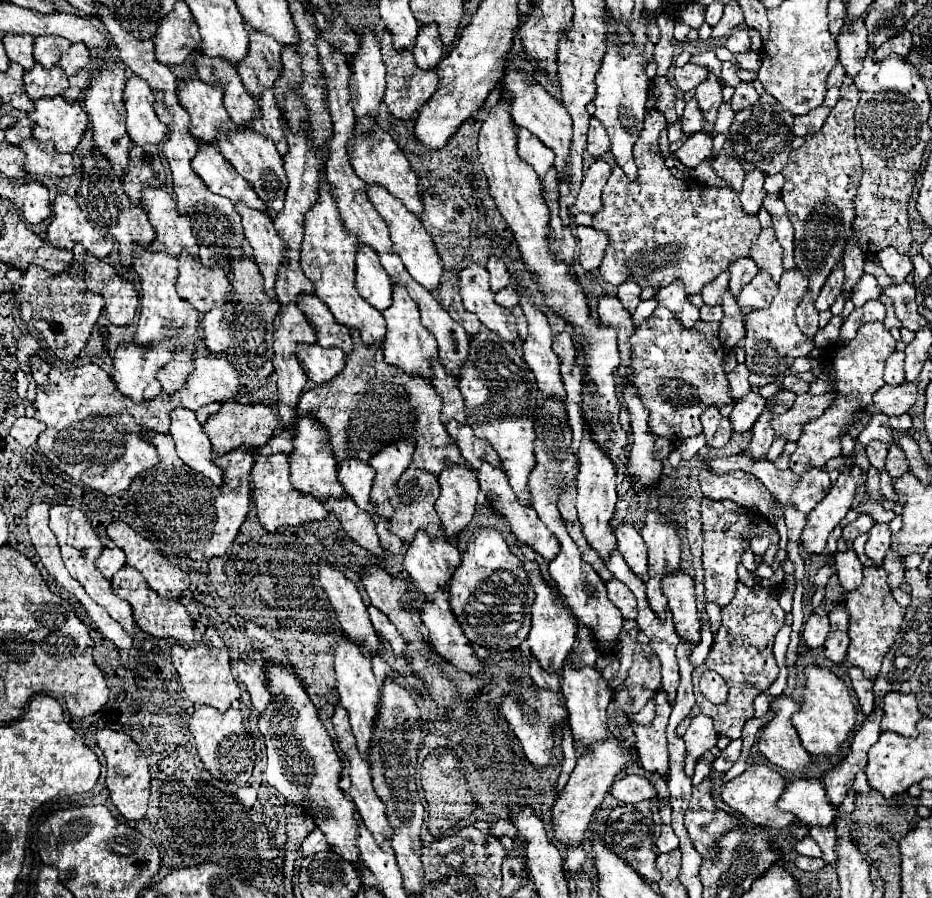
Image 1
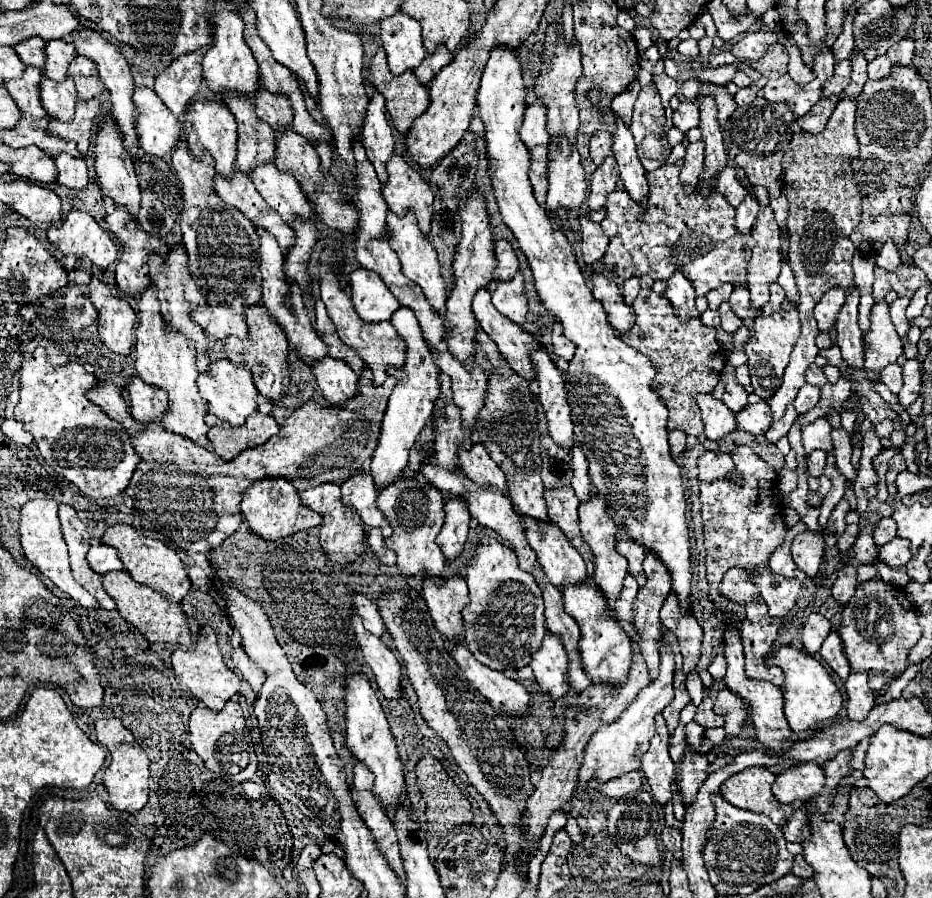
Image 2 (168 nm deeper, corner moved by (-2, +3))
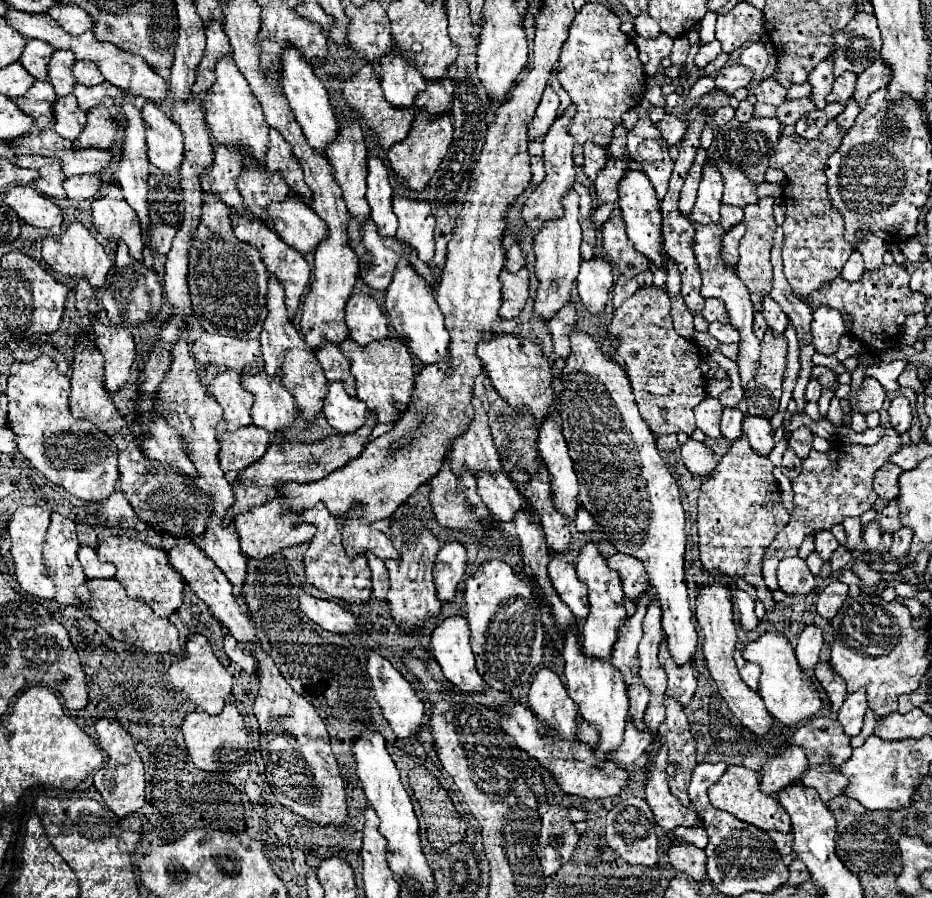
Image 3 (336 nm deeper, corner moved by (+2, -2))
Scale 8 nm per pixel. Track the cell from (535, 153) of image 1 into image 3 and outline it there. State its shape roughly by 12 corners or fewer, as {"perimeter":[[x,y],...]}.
{"perimeter":[[544,89],[528,127],[528,139],[548,133],[556,119],[558,95]]}

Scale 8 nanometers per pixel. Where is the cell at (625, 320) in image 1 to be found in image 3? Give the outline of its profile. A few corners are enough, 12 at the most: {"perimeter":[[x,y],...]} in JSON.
{"perimeter":[[606,259],[582,261],[576,287],[598,315],[606,307],[612,267]]}

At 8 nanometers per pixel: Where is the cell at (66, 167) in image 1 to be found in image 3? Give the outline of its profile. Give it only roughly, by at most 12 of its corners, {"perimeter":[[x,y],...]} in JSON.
{"perimeter":[[100,175],[68,177],[68,199],[94,199],[102,185]]}

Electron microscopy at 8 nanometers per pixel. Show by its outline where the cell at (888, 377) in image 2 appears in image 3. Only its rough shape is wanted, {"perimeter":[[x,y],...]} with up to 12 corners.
{"perimeter":[[866,377],[850,399],[852,411],[880,411],[886,391],[874,377]]}

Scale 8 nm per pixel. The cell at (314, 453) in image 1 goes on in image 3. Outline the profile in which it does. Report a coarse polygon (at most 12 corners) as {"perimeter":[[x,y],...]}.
{"perimeter":[[324,505],[300,517],[318,529],[304,555],[306,581],[330,597],[368,603],[366,557],[348,561]]}

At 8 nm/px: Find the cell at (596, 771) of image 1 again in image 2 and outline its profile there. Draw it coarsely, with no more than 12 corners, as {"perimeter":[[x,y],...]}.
{"perimeter":[[674,656],[584,750],[576,794],[640,768],[654,716],[674,696]]}

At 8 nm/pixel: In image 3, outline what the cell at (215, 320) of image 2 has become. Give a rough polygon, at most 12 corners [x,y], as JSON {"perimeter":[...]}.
{"perimeter":[[200,333],[192,355],[202,365],[260,373],[258,341]]}

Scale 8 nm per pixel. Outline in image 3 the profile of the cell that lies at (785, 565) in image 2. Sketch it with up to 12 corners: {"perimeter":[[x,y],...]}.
{"perimeter":[[876,445],[810,451],[792,481],[794,511],[762,559],[776,570],[808,533],[872,509],[874,473],[902,447]]}

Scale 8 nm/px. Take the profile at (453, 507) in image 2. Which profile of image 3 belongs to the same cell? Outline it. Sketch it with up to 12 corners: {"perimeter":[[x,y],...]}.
{"perimeter":[[446,543],[434,565],[442,603],[454,601],[466,571],[466,549]]}

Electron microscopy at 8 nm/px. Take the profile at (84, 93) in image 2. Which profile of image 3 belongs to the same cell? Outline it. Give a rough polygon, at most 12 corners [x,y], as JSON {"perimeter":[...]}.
{"perimeter":[[76,85],[74,95],[80,107],[96,107],[108,97],[122,97],[114,85]]}

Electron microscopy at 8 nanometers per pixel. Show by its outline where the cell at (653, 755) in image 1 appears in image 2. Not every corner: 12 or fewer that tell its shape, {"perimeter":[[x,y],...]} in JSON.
{"perimeter":[[656,714],[656,734],[642,756],[642,770],[658,804],[672,800],[674,764],[670,730]]}

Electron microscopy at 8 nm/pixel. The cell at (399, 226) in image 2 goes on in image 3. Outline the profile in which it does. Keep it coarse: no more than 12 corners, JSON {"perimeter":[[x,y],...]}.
{"perimeter":[[402,257],[386,293],[390,325],[424,365],[448,361],[434,291]]}

